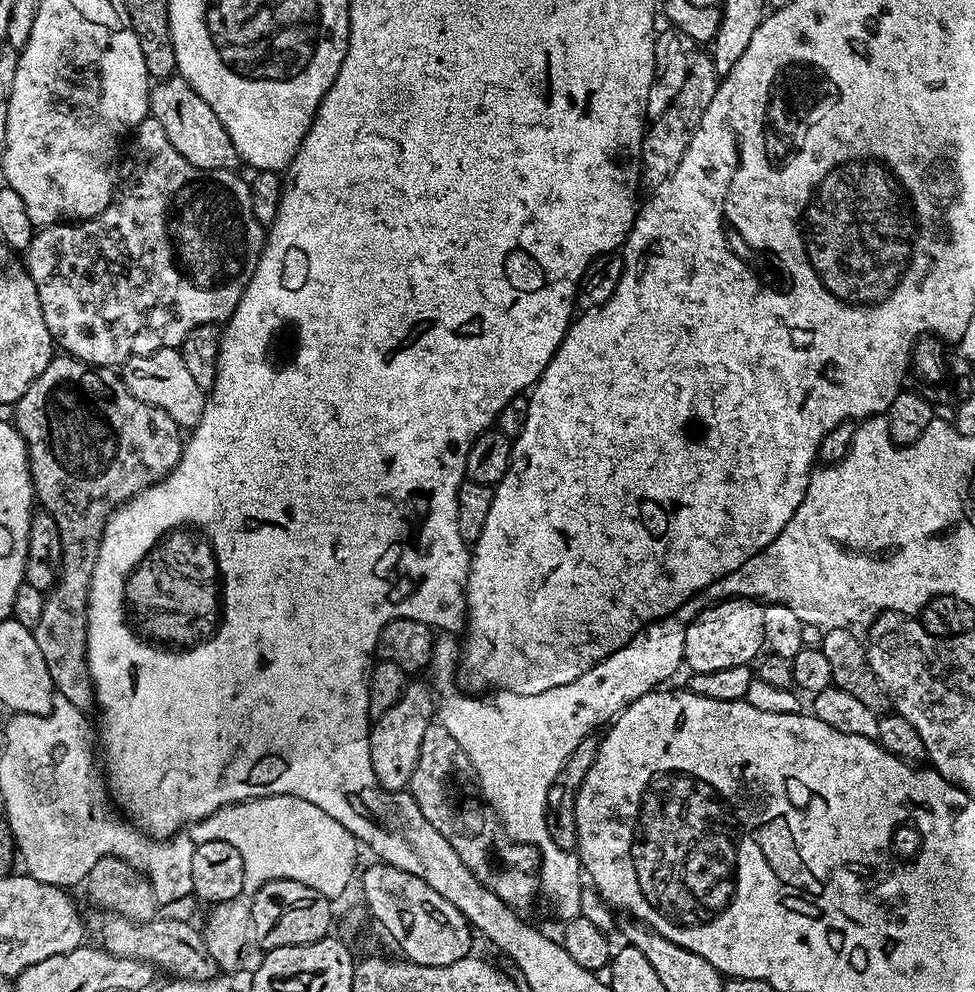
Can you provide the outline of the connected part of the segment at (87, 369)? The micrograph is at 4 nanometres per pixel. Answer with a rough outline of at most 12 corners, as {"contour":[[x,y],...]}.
{"contour":[[53,355],[18,398],[62,534],[32,629],[53,689],[94,704],[88,587],[104,527],[172,473],[182,429],[111,367]]}

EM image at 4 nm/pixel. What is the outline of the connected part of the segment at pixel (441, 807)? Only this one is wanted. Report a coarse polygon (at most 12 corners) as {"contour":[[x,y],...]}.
{"contour":[[429,724],[408,783],[426,822],[510,909],[538,896],[540,853],[464,796],[470,758]]}

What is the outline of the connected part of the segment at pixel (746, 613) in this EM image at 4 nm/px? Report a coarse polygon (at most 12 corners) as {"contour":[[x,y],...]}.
{"contour":[[721,600],[686,630],[693,673],[751,665],[764,604]]}

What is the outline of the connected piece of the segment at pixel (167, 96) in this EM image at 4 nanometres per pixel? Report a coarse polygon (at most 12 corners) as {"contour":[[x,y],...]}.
{"contour":[[173,74],[148,93],[170,146],[202,170],[239,169],[226,126]]}

